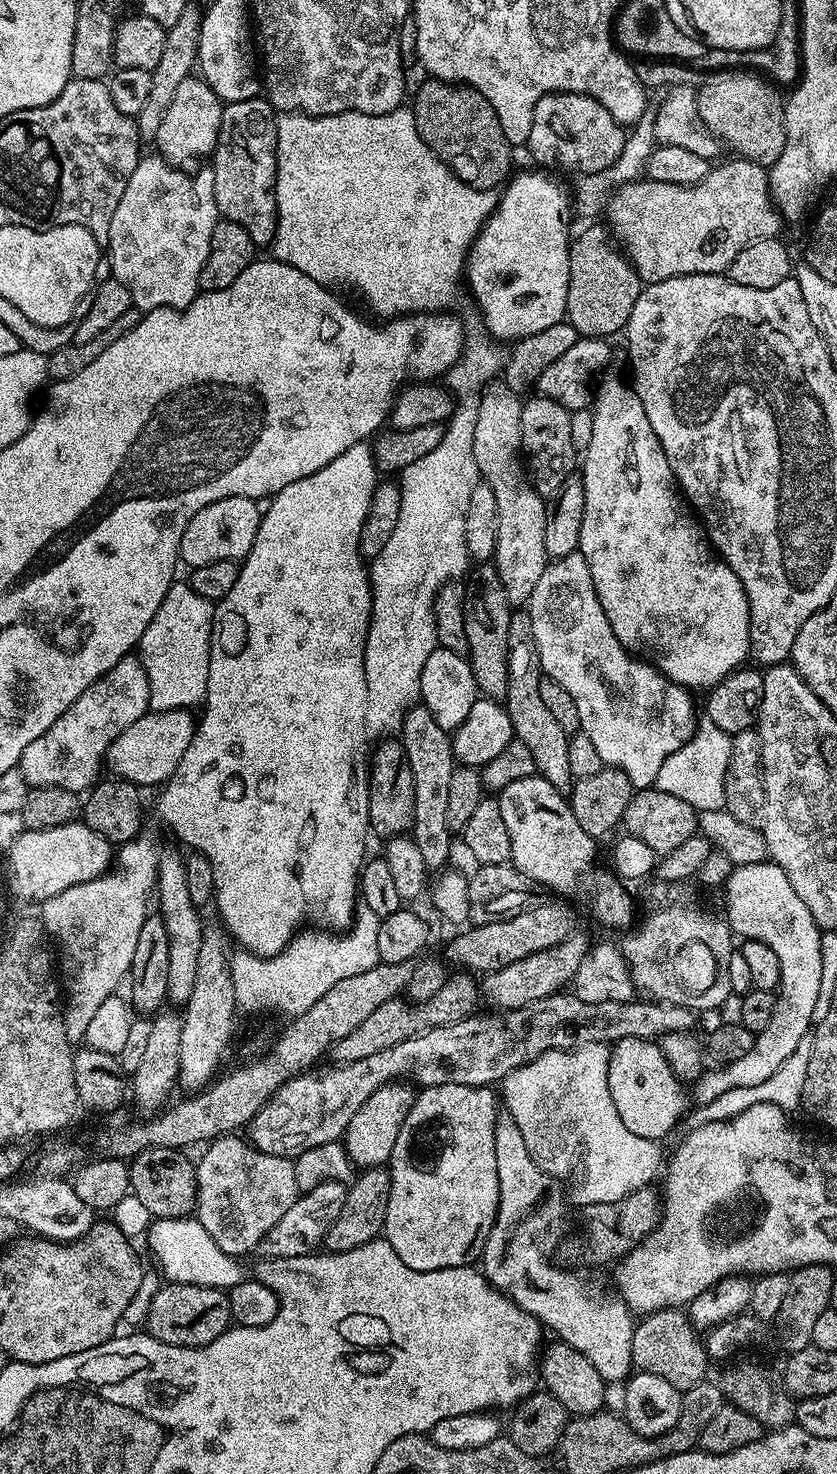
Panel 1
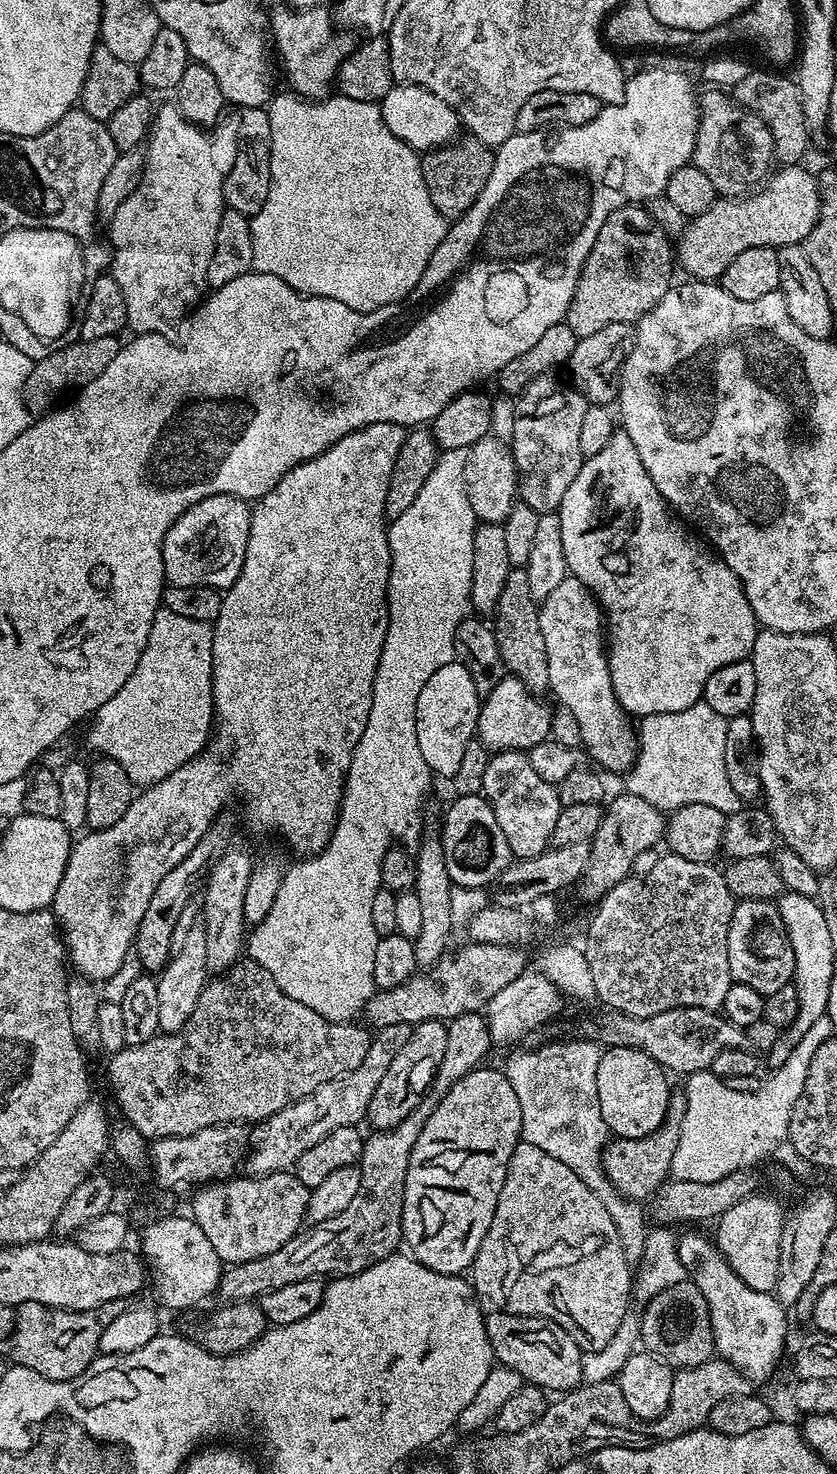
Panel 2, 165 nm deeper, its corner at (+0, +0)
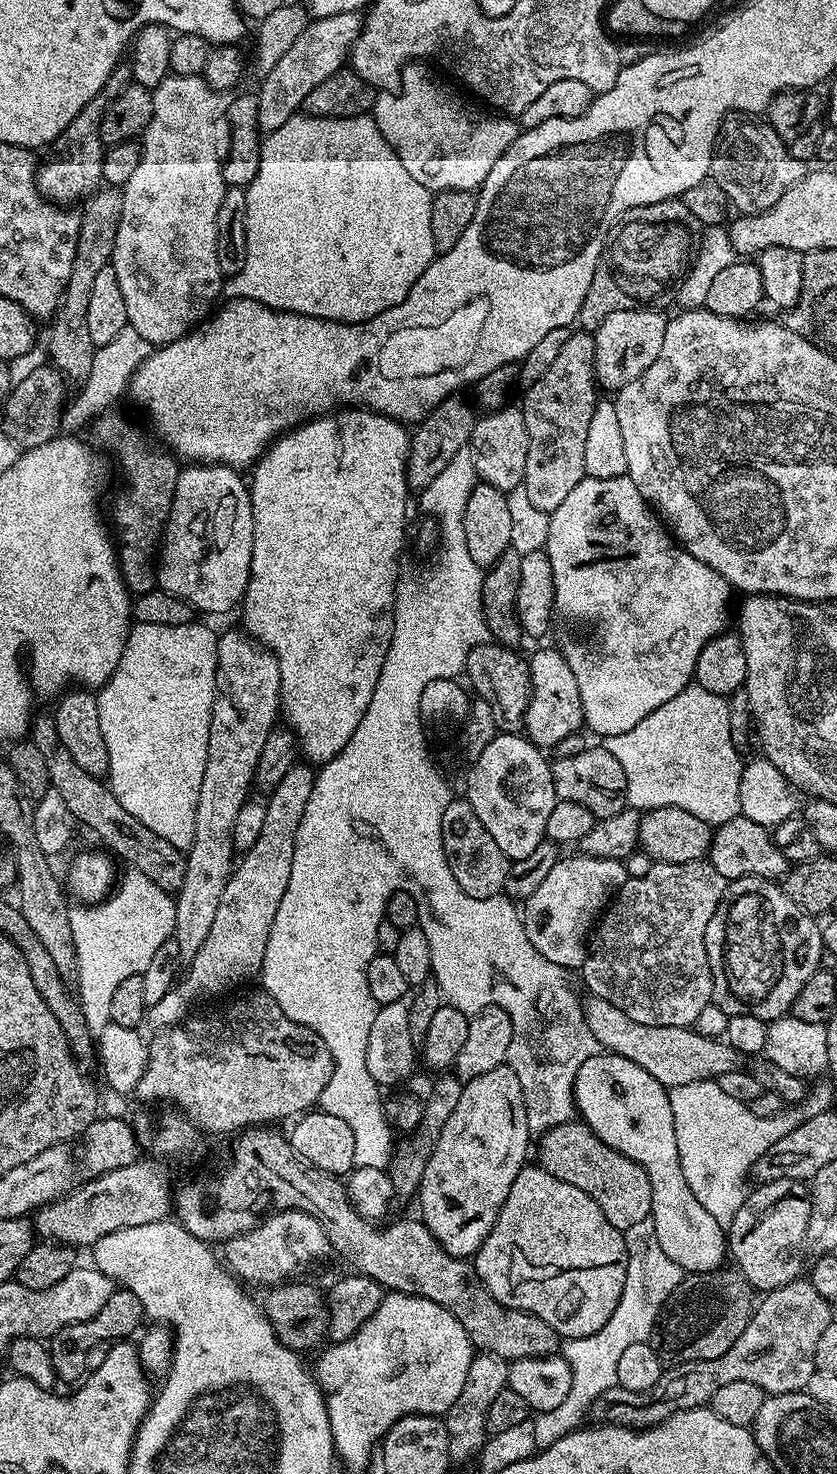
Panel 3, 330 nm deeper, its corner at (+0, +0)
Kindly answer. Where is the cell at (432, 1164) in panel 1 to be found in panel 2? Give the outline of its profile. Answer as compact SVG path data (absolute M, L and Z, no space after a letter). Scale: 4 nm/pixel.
M488 1067L475 1068L436 1100L436 1109L426 1126L422 1126L414 1150L410 1150L410 1166L406 1170L403 1243L406 1248L408 1244L407 1251L412 1259L447 1276L459 1276L471 1269L478 1246L482 1246L486 1230L490 1230L510 1158L522 1143L522 1106L518 1103L518 1094L514 1094L514 1086L510 1086L507 1071Z

